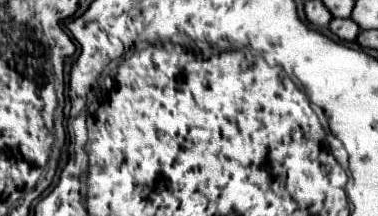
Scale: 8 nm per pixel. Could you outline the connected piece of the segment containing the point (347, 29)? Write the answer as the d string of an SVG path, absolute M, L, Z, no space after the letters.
M351 17L349 19L331 19L329 29L335 35L339 35L341 39L345 39L345 41L355 41L357 35L359 35L359 31L361 31L361 27Z

